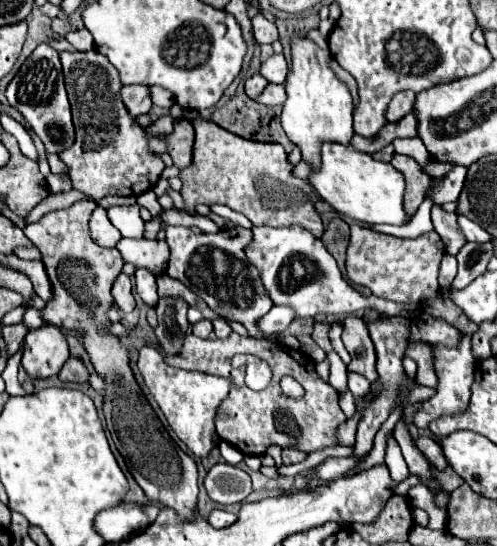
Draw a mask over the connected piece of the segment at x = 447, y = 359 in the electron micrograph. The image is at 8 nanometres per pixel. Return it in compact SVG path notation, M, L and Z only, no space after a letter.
M463 335L463 341L459 341L459 345L455 349L435 345L435 371L437 371L437 377L439 377L437 393L431 399L427 399L423 403L423 407L415 413L413 423L427 427L429 421L435 421L437 417L465 413L469 399L471 399L471 383L475 381L473 369L475 369L475 359L471 357L471 335Z

